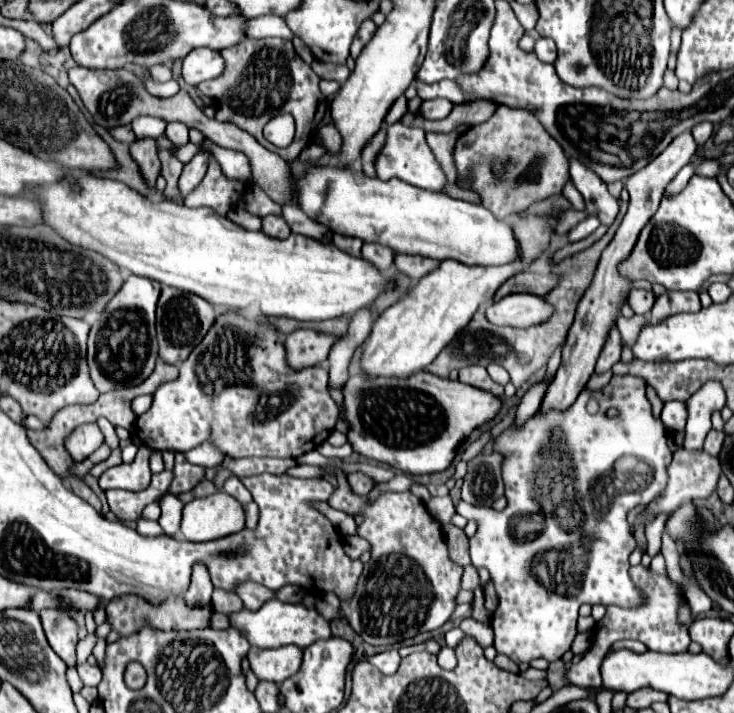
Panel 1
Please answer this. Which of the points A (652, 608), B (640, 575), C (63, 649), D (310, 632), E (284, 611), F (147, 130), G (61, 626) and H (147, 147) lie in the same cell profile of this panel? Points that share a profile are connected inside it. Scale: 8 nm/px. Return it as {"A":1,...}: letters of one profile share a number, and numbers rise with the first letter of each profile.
{"A":1,"B":1,"C":2,"D":3,"E":3,"F":4,"G":2,"H":5}

